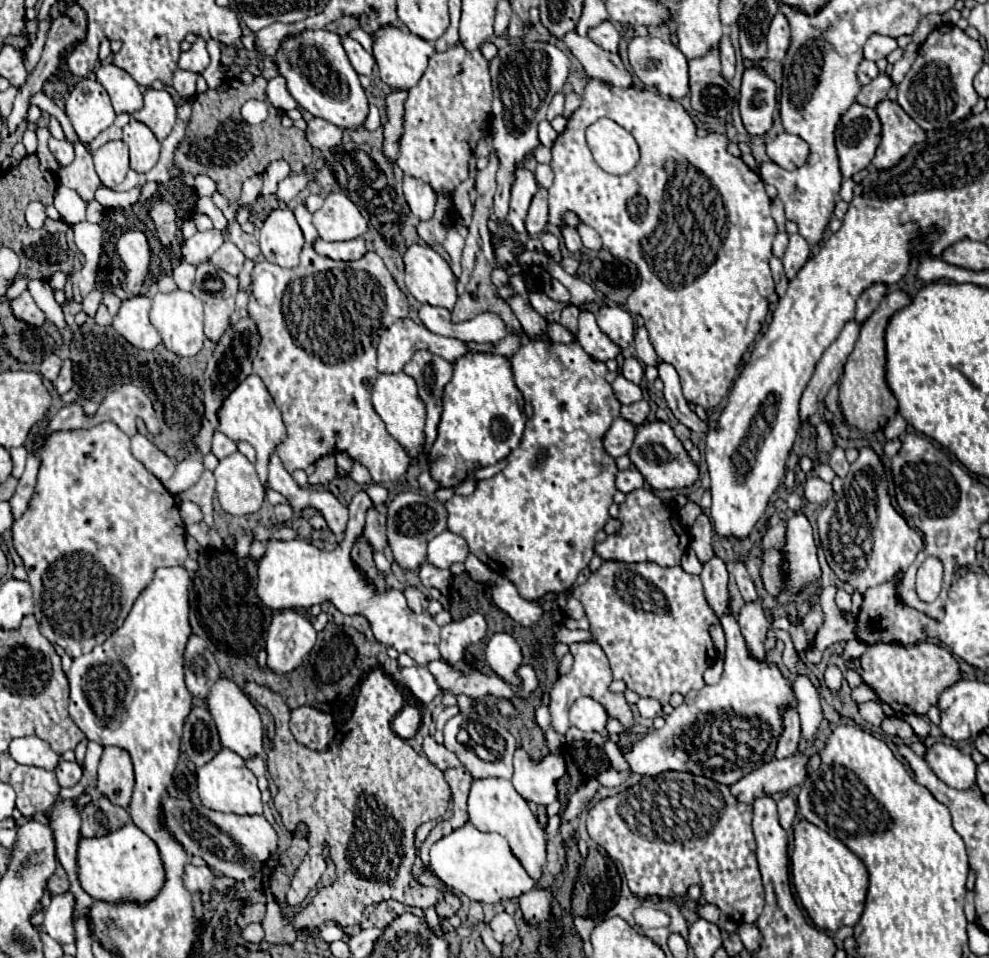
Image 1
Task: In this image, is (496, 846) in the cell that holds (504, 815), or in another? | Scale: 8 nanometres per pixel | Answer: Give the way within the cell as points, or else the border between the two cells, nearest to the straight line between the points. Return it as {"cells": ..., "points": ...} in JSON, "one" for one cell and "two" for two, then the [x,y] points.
{"cells":"two","points":[[469,822],[480,831],[496,832],[504,837],[508,845],[510,845],[512,853],[518,858],[524,869],[527,869],[528,875],[538,882]]}

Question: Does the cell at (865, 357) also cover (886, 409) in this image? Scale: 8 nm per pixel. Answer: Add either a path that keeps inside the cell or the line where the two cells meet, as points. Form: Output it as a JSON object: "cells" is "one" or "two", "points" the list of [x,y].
{"cells":"one","points":[[876,376]]}

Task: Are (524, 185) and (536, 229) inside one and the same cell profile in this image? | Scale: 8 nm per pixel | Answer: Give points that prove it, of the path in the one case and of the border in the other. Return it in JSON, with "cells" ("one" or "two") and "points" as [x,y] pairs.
{"cells":"two","points":[[526,232],[525,220],[528,214],[528,209],[530,208],[530,203],[532,202],[534,195],[538,192],[539,186]]}

